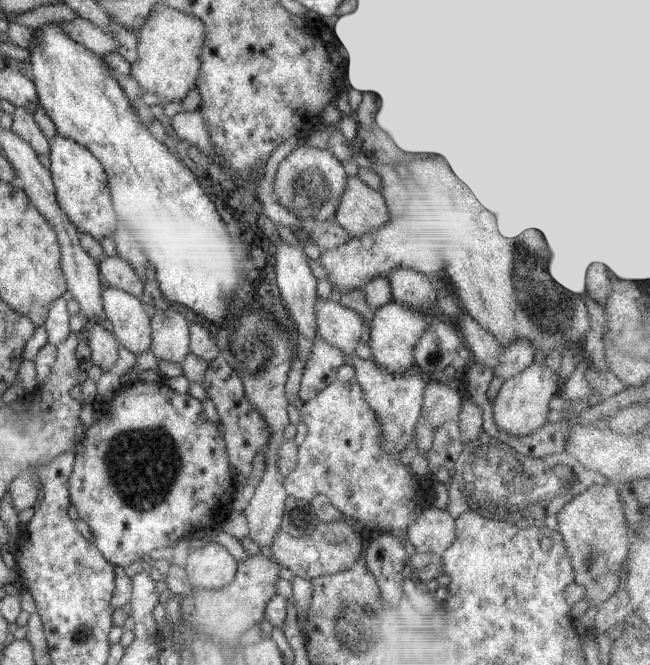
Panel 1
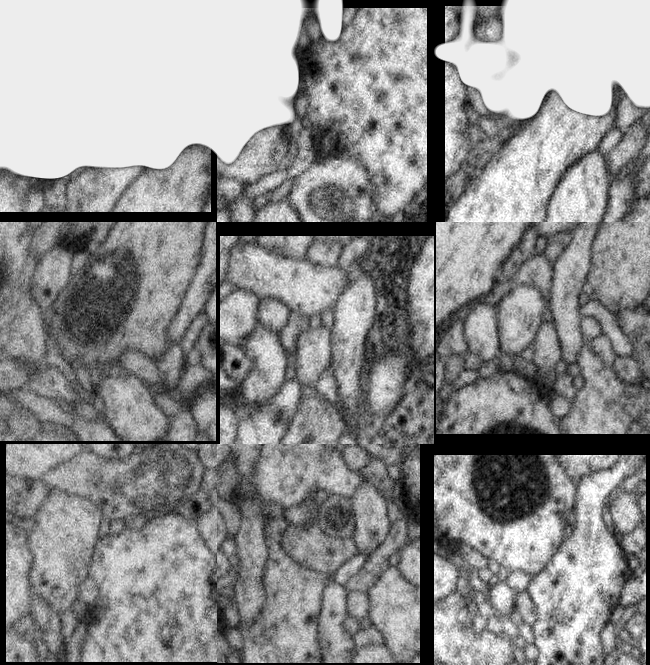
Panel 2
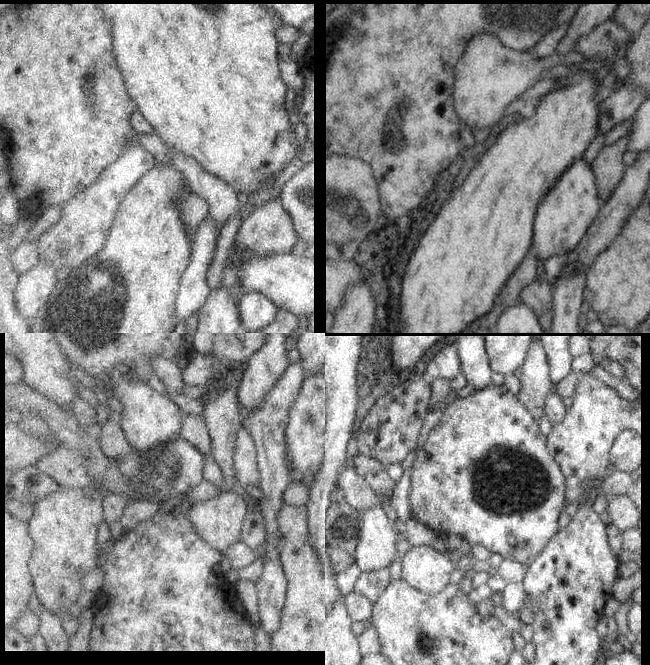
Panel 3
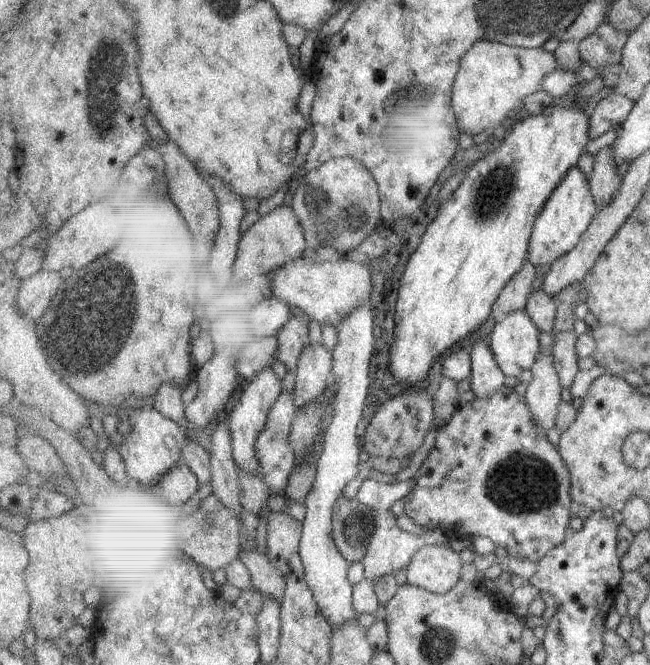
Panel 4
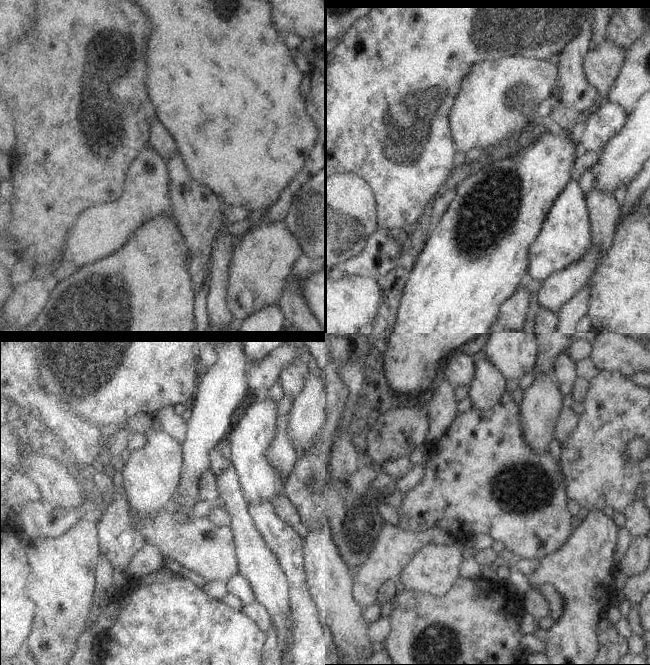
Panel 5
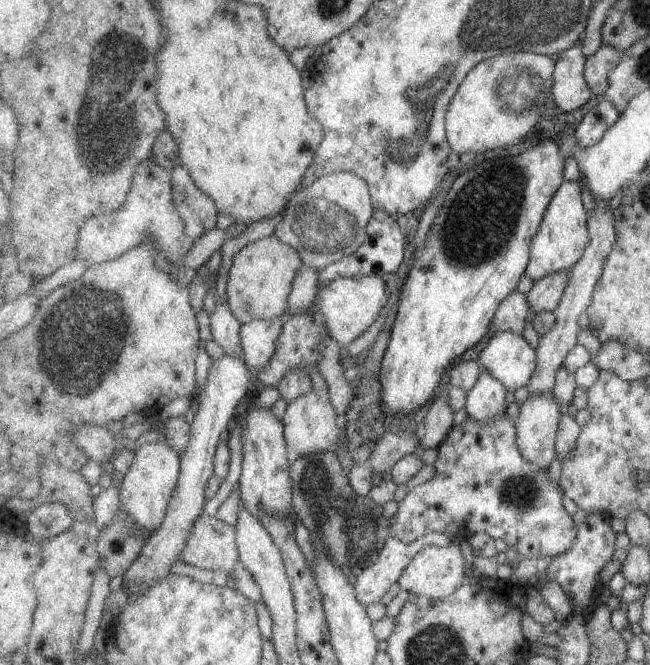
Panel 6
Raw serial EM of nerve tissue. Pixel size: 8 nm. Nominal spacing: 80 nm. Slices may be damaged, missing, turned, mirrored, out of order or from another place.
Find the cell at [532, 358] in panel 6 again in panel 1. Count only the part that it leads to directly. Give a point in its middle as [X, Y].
[130, 318]

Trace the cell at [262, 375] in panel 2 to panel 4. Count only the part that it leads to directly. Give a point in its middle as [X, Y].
[251, 416]

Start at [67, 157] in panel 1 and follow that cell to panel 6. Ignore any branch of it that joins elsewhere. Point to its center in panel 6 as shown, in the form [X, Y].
[564, 240]

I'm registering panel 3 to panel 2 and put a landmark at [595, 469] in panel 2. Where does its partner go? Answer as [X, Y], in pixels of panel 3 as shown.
[590, 460]

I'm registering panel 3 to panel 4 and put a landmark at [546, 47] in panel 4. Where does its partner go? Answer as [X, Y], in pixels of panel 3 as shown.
[547, 51]

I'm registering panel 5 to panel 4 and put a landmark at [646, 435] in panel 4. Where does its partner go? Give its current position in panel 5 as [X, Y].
[646, 433]

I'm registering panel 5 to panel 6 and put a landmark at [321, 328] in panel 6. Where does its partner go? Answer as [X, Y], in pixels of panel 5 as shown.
[319, 326]

